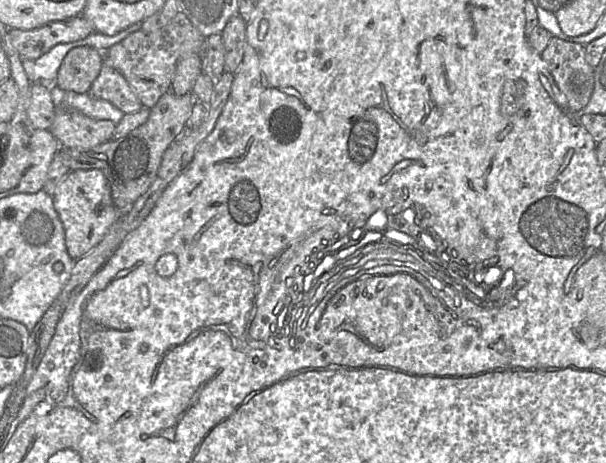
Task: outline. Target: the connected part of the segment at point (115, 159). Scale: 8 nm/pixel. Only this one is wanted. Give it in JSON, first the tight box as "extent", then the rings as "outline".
{"extent":[60,91,195,217],"outline":[[[169,91],[150,109],[147,121],[125,136],[89,149],[60,146],[63,162],[70,171],[101,170],[109,183],[113,204],[120,217],[154,182],[165,150],[184,129],[195,102],[193,93],[177,96]]]}

